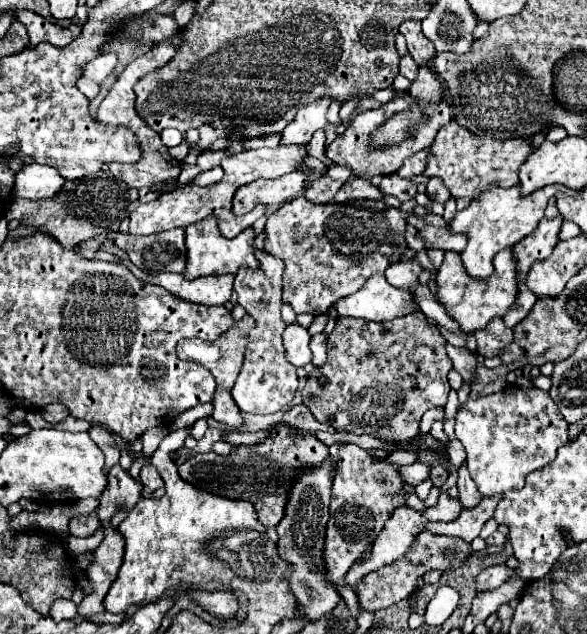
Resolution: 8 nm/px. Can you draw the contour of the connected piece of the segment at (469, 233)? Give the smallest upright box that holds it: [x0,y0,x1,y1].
[450,185,568,279]

